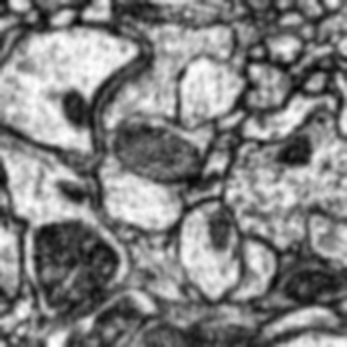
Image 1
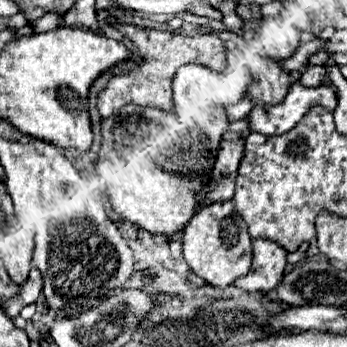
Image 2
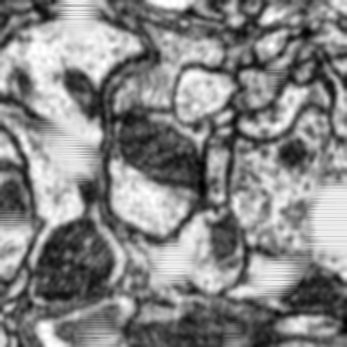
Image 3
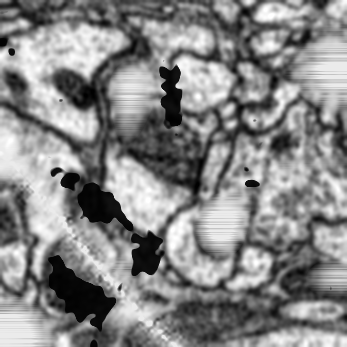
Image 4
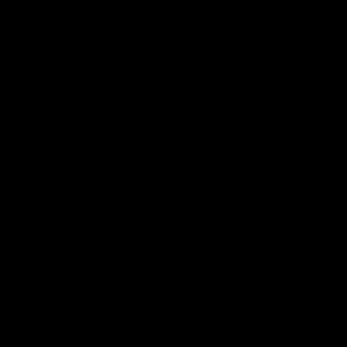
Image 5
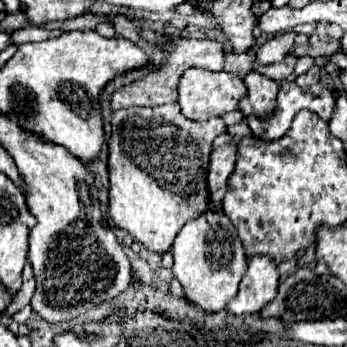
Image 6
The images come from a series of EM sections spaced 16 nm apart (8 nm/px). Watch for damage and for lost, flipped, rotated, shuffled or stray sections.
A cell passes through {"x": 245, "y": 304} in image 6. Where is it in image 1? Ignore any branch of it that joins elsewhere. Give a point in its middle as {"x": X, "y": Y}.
{"x": 260, "y": 262}

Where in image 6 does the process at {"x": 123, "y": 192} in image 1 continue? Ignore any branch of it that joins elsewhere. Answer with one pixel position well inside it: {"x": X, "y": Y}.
{"x": 156, "y": 164}

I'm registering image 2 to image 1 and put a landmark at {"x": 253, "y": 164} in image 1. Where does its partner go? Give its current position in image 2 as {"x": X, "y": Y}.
{"x": 261, "y": 160}

